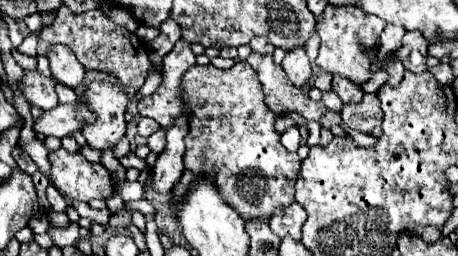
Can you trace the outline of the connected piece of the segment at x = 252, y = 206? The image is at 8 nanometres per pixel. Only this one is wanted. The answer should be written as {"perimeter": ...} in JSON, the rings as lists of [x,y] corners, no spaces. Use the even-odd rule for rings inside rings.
{"perimeter":[[[238,62],[230,70],[218,70],[212,64],[192,66],[182,78],[182,106],[188,110],[188,134],[184,154],[184,174],[170,194],[170,208],[178,214],[188,188],[198,180],[210,180],[222,200],[242,214],[242,220],[270,220],[276,210],[294,202],[294,184],[300,172],[300,156],[288,152],[280,144],[280,134],[274,130],[276,116],[264,104],[262,88],[256,72],[248,62]]]}

